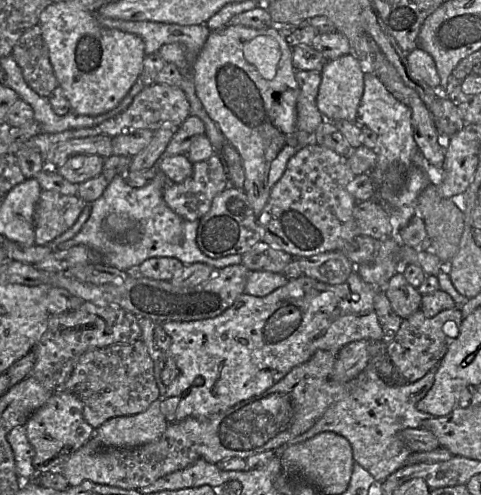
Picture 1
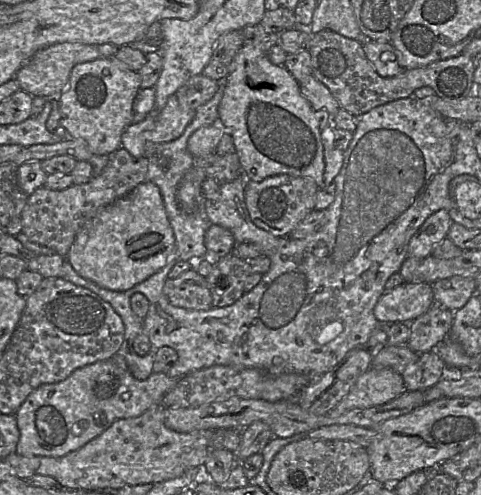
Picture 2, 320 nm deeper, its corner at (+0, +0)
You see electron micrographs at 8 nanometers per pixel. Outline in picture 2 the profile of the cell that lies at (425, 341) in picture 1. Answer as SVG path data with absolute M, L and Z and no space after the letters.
M434 351L420 354L418 361L401 374L405 389L416 391L434 386L444 378L444 367L445 363Z

